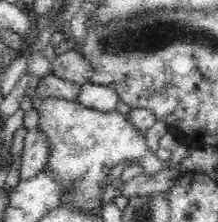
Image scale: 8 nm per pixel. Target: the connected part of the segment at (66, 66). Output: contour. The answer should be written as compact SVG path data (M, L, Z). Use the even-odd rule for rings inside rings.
M73 48L58 55L52 65L53 74L65 81L78 83L81 87L90 83L92 75L94 75L90 63Z

